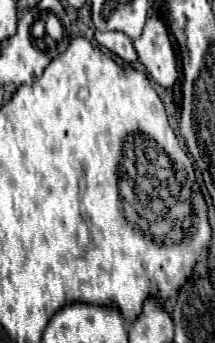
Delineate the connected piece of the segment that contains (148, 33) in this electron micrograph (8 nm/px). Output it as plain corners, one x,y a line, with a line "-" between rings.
149,17
143,35
135,39
133,45
147,73
151,73
151,77
161,87
171,87
179,79
179,65
173,49
173,39
163,19

